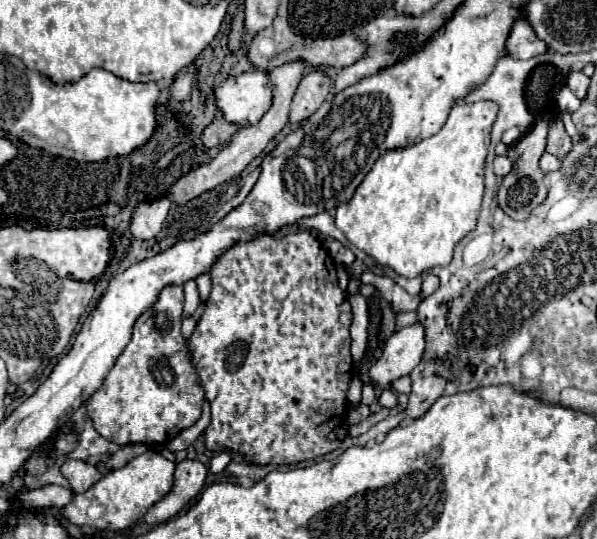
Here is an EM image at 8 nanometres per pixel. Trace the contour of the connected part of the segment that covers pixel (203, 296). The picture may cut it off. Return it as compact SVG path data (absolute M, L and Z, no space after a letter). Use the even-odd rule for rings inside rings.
M208 274L198 276L198 278L196 278L196 284L198 284L200 302L206 302L206 300L208 300L208 294L210 294L210 276L208 276Z

